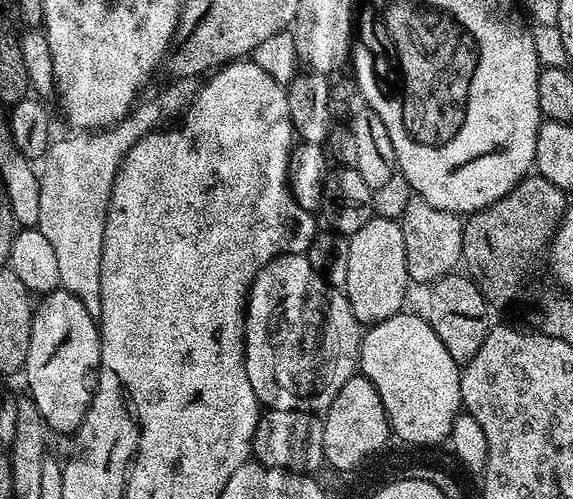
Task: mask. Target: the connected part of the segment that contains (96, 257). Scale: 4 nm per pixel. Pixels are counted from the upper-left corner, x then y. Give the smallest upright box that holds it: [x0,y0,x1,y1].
[38,76,198,317]

